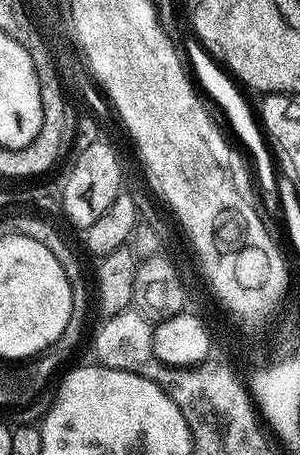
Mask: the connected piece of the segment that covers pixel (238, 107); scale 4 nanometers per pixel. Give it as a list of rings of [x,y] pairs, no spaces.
[[[190,38],[190,41],[187,42],[186,52],[184,48],[184,56],[188,61],[189,71],[192,73],[197,87],[201,89],[207,97],[210,95],[211,98],[222,107],[222,112],[226,115],[226,120],[230,123],[231,130],[238,135],[239,142],[246,147],[247,154],[254,159],[254,168],[252,164],[252,172],[256,177],[257,187],[259,189],[262,187],[263,190],[269,192],[269,194],[274,194],[277,190],[277,180],[279,177],[279,173],[276,171],[276,160],[272,155],[272,149],[264,135],[263,129],[256,119],[255,109],[253,112],[253,110],[250,109],[249,102],[242,97],[242,93],[244,93],[243,89],[235,83],[230,72],[210,55],[210,52],[197,38]]]

